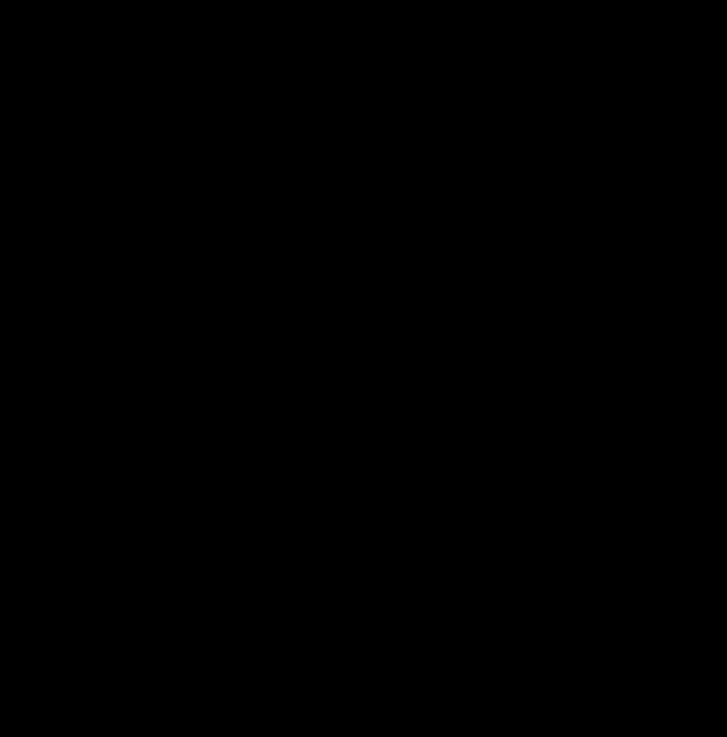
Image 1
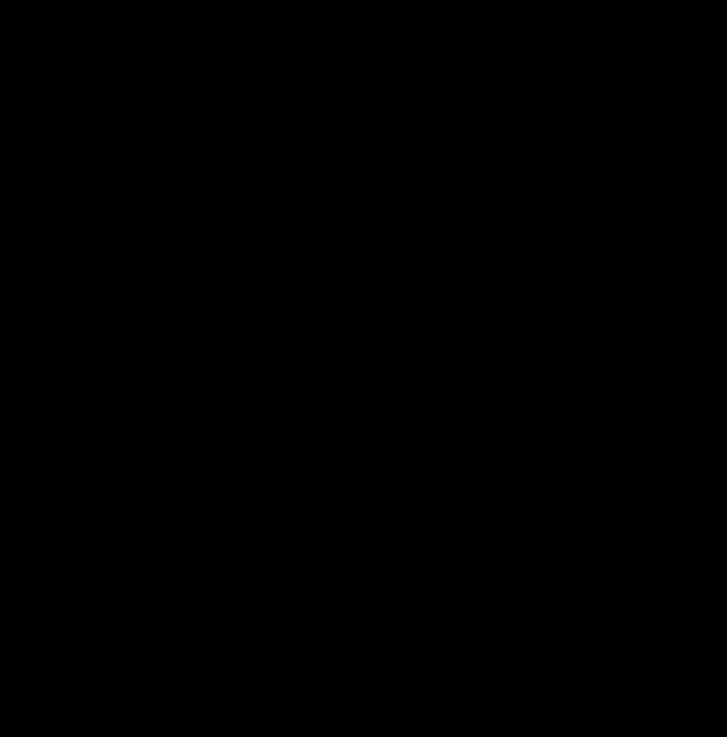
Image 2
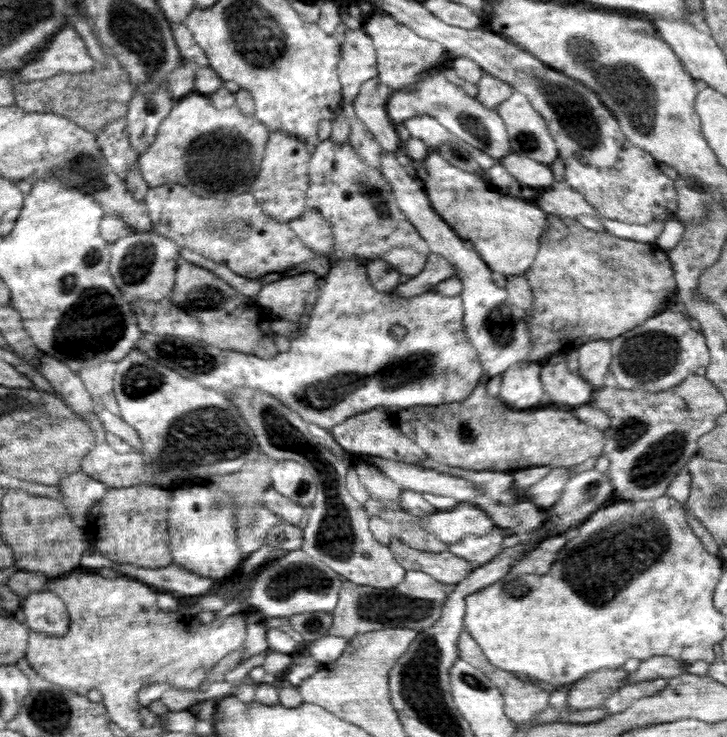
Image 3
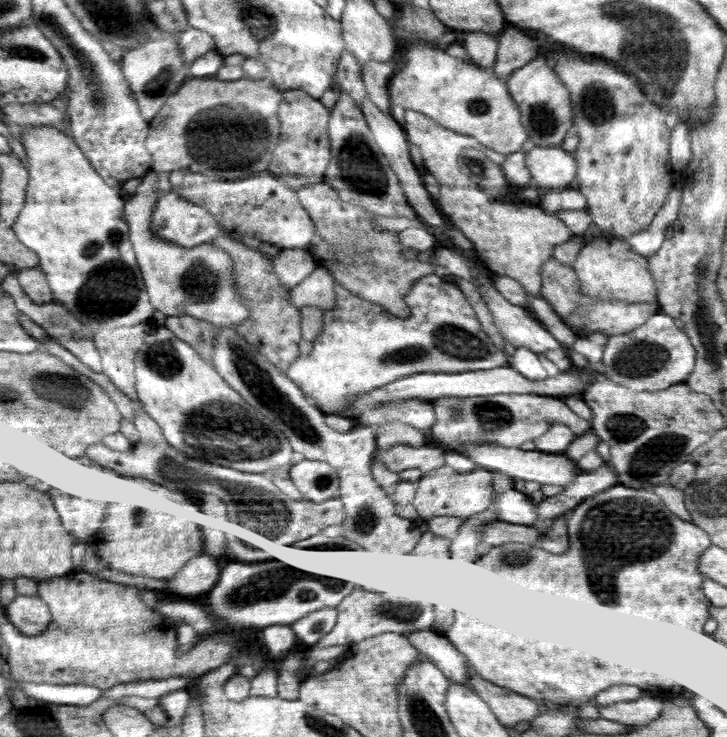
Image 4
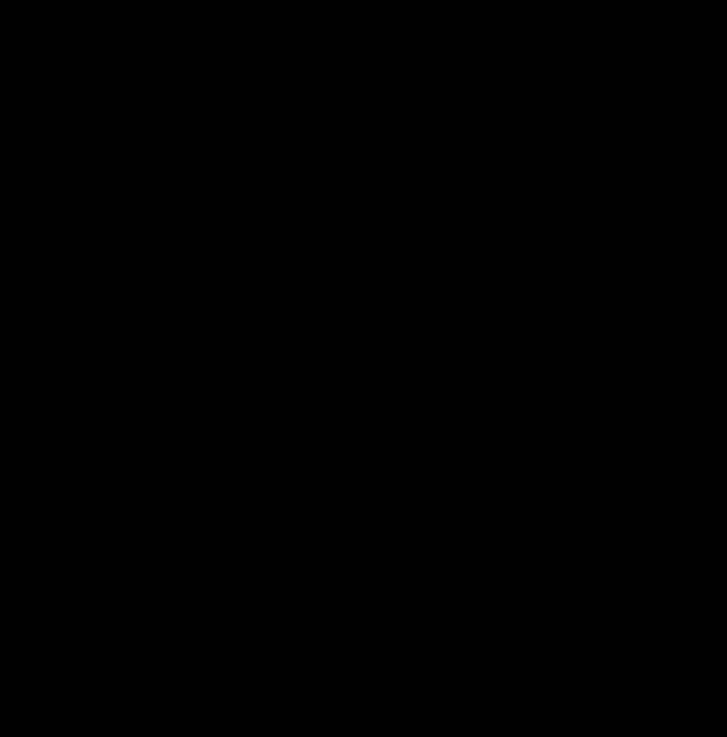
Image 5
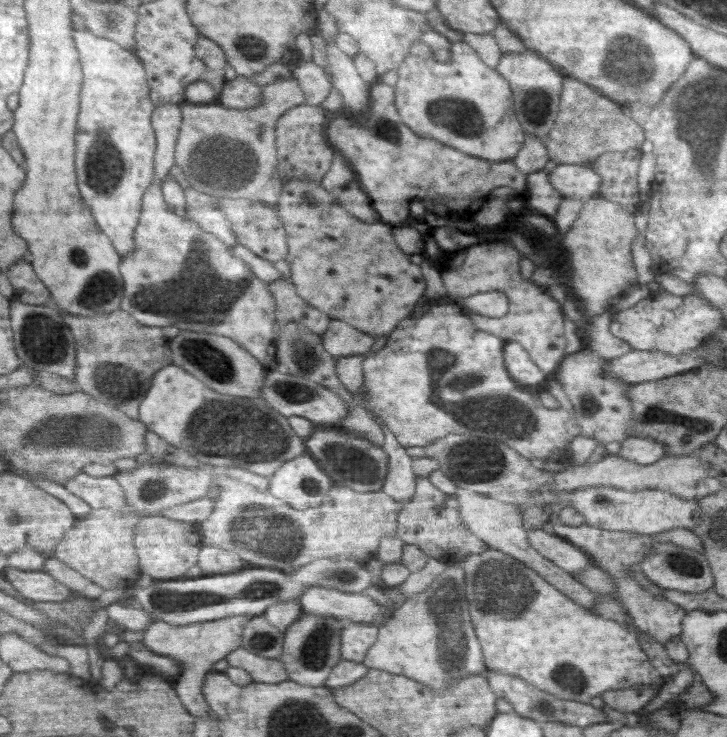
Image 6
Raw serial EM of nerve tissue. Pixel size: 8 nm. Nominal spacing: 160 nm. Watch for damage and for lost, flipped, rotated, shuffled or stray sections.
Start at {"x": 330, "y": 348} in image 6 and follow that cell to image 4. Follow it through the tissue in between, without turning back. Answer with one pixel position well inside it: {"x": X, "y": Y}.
{"x": 318, "y": 291}

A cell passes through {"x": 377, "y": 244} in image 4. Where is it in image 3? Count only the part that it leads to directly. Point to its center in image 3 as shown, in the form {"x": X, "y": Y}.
{"x": 313, "y": 229}

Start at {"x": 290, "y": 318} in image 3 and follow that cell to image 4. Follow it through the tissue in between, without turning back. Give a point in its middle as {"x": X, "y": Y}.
{"x": 292, "y": 266}

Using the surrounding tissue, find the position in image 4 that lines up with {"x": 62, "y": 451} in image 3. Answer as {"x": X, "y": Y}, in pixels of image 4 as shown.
{"x": 69, "y": 426}

